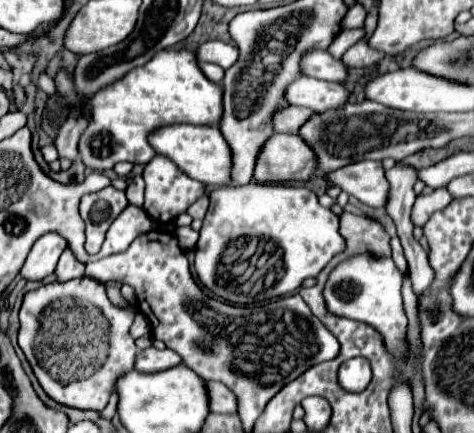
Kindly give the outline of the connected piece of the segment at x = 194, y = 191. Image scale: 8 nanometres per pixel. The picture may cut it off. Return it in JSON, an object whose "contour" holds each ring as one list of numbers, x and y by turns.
{"contour":[[155,156,143,170,143,180,145,180,145,210,151,214,153,220,157,222,173,222,181,212,185,212,191,202,195,202,199,196,203,196,203,184,195,182,193,178,187,178,173,162,167,162,163,156]]}

